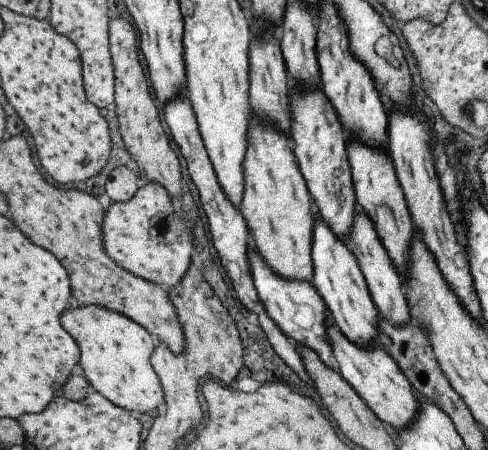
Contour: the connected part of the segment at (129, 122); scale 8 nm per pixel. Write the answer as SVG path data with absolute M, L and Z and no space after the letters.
M122 19L109 20L107 40L113 67L113 102L118 121L118 129L125 151L138 166L139 175L149 182L159 183L172 199L179 198L180 165L174 151L168 145L168 137L164 135L162 123L158 119L158 109L150 97L150 87L144 71L138 63L138 49L136 49L136 35L130 23Z

